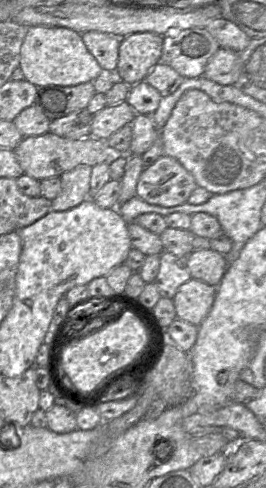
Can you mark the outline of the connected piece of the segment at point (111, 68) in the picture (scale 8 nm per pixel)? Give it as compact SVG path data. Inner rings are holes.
M88 31L81 34L88 51L95 57L104 73L116 72L120 38L99 31Z

